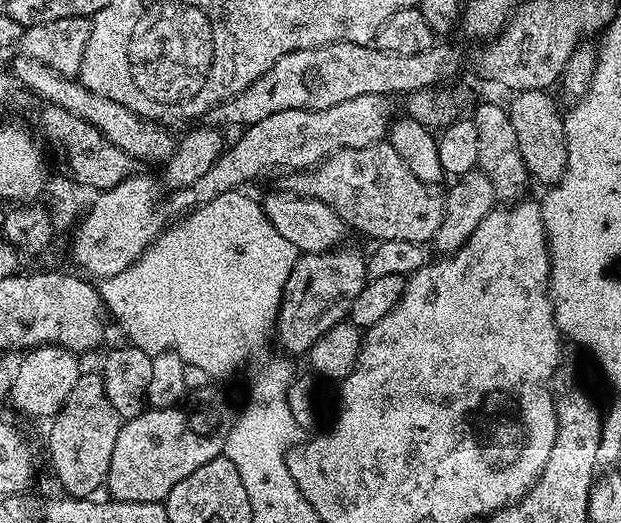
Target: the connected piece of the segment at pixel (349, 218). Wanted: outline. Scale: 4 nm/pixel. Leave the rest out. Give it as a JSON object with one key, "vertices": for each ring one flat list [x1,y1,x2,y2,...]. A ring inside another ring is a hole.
{"vertices":[[381,141,362,149,342,149,307,171,294,171,287,176,287,190,322,201,338,213,349,228,369,235,372,241,410,241,427,244,438,233,444,216,443,190,418,181,402,161,400,154]]}

